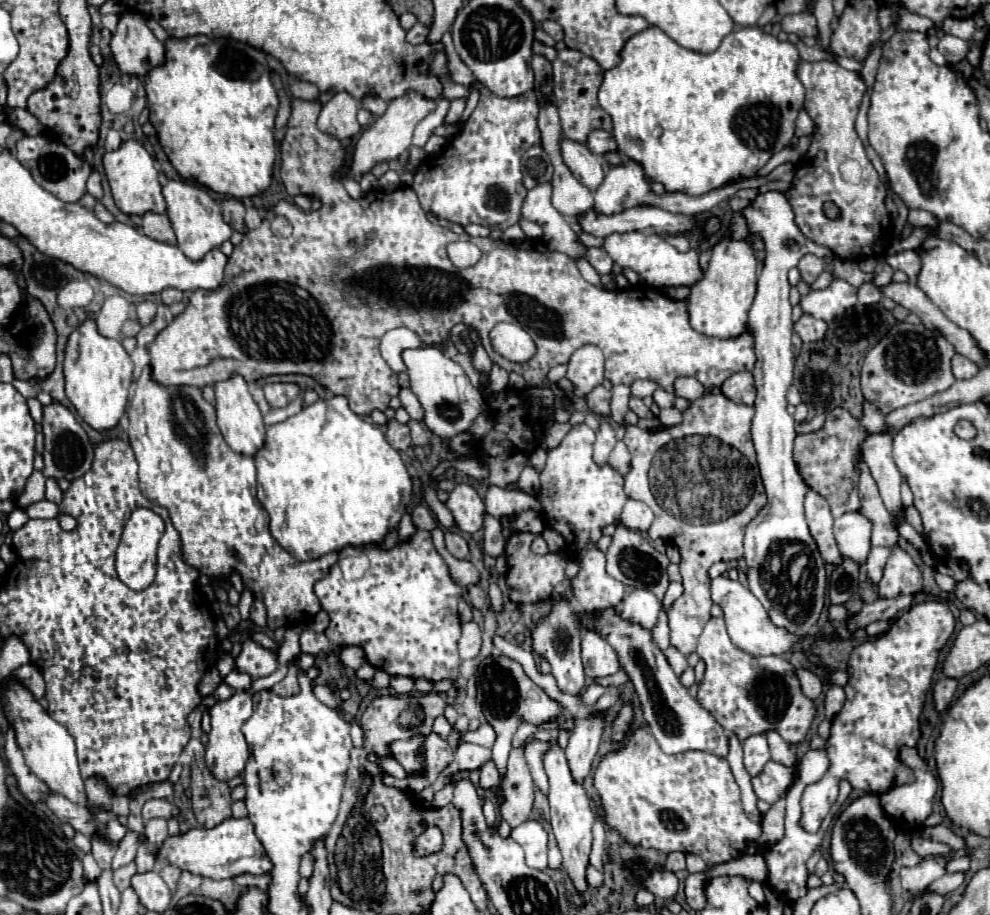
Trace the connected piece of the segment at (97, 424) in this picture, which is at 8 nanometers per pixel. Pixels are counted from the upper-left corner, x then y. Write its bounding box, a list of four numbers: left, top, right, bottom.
[64,318,134,430]

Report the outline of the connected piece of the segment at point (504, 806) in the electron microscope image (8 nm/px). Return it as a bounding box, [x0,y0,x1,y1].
[500,748,534,828]

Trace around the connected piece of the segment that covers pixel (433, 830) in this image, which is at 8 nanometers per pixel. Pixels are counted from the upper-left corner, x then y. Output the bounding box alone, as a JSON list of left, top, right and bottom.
[414,826,442,856]

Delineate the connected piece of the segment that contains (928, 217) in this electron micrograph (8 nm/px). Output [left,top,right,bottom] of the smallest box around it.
[908,210,936,228]

